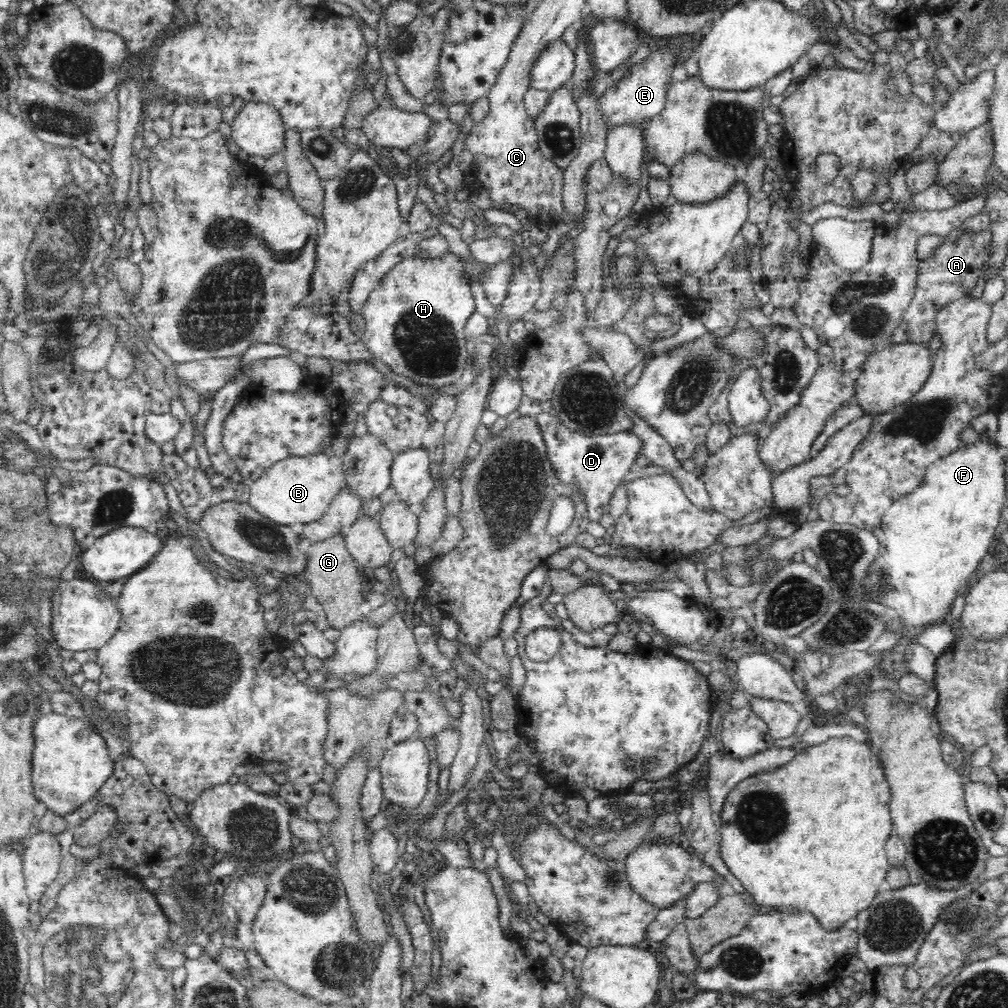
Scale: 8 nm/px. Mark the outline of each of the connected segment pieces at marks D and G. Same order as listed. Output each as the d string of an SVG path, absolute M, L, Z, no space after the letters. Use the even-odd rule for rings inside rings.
M547 410L535 416L547 446L547 457L558 471L562 483L573 486L586 495L590 520L600 520L610 508L610 498L620 485L622 478L632 470L636 458L644 446L644 441L633 431L604 433L603 435L584 436L568 429L558 416L550 415Z
M344 530L324 540L308 544L305 549L308 553L308 566L302 578L307 581L311 593L322 605L330 628L342 631L350 627L350 624L354 624L354 620L364 617L359 608L365 599L363 598L362 577L358 572L359 564L346 547Z

